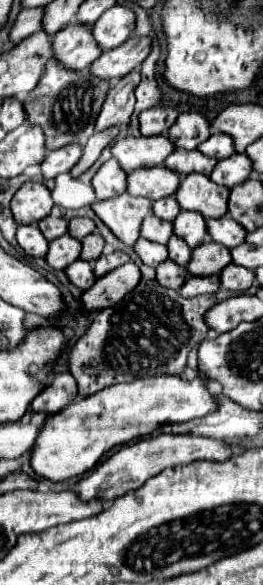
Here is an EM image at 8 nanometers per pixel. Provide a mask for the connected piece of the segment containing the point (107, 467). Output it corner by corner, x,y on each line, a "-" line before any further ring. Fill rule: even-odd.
161,434
155,438
139,440
131,446
123,446
119,452
109,456
105,462
101,462
87,478
81,478
75,486
71,486
71,492
79,494
79,500
115,500
131,490
141,488
149,478
157,476
165,468
171,466
183,466
191,464
195,460
215,460
223,462
233,456
233,450
219,440
211,438
191,438
191,436
175,436
175,434

